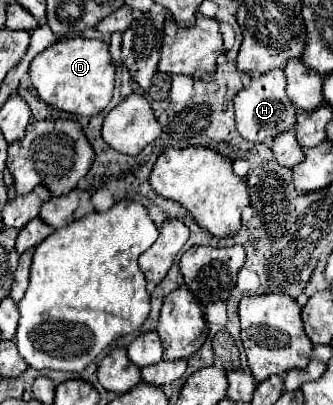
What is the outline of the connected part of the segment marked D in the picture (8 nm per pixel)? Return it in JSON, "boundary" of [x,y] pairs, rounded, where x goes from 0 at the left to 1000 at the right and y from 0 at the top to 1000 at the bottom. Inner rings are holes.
{"boundary":[[[207,94],[195,104],[165,104],[129,123],[129,133],[93,153],[87,193],[117,242],[153,267],[231,286],[285,286],[333,252],[345,212],[345,158],[315,104]]]}

